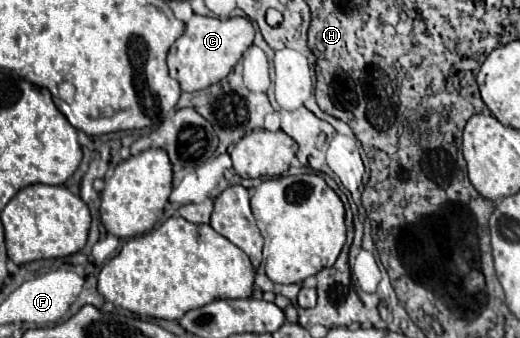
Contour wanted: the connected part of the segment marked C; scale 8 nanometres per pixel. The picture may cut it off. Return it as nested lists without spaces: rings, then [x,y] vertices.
[[[193,16],[181,38],[177,38],[169,50],[167,64],[173,80],[181,84],[183,92],[195,92],[221,82],[231,68],[239,62],[243,52],[253,44],[255,30],[249,18],[229,18],[219,20],[211,16]]]

